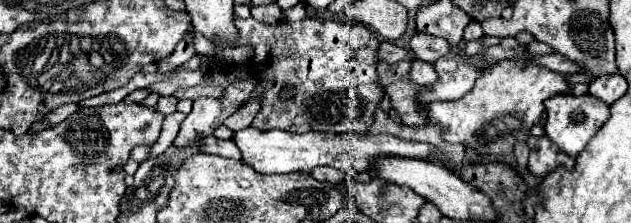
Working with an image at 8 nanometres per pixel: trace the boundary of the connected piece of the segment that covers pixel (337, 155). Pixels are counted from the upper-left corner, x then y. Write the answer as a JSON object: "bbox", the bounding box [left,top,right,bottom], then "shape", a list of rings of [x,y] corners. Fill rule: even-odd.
{"bbox":[233,126,439,174],"shape":[[[253,126],[233,134],[233,142],[241,150],[243,162],[263,174],[287,174],[287,172],[311,172],[315,166],[333,166],[343,172],[367,172],[371,158],[377,158],[381,152],[391,152],[395,156],[423,158],[439,162],[433,146],[421,142],[407,142],[393,138],[389,134],[331,134],[331,132],[305,132],[293,134],[285,130],[257,130]]]}

